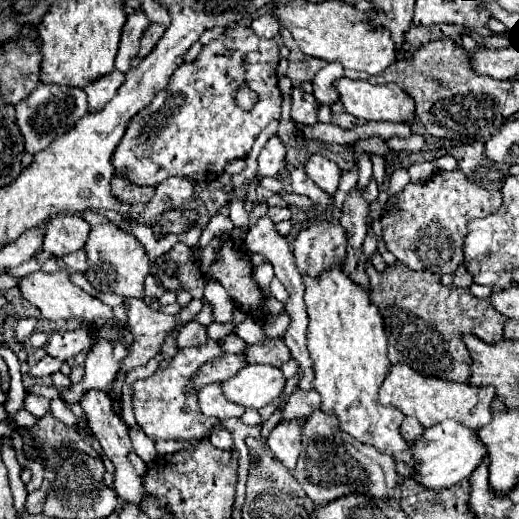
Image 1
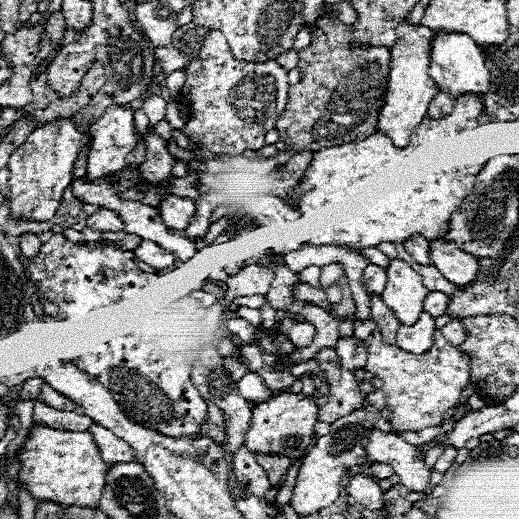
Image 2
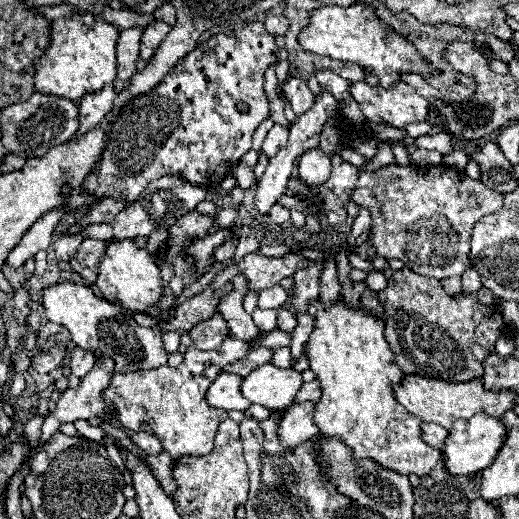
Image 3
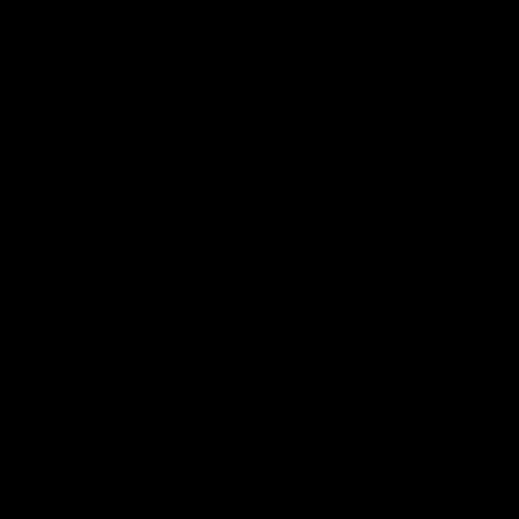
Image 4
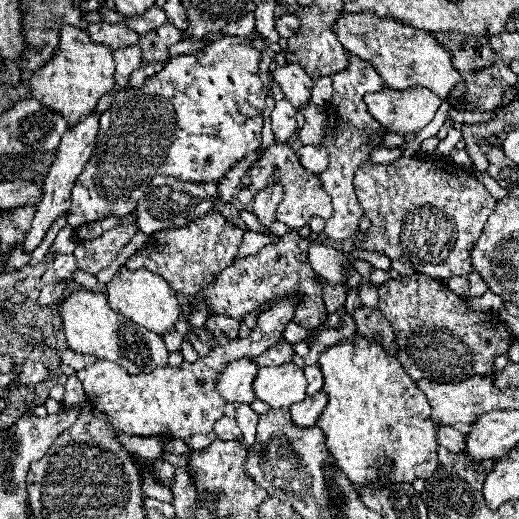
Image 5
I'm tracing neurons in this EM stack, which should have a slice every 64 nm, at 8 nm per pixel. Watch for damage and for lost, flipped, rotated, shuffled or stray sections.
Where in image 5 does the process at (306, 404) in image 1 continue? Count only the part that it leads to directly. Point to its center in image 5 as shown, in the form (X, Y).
(314, 374)

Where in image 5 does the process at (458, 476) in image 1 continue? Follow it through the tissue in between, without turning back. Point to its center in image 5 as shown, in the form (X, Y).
(495, 435)

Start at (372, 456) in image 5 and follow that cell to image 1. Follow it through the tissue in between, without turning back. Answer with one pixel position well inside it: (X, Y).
(345, 334)

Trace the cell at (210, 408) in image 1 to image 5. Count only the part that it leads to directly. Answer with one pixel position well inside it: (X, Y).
(237, 384)

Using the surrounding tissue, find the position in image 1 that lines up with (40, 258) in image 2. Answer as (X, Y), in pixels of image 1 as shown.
(257, 36)

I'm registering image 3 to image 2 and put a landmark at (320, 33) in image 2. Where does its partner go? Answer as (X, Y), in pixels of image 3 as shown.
(489, 312)

